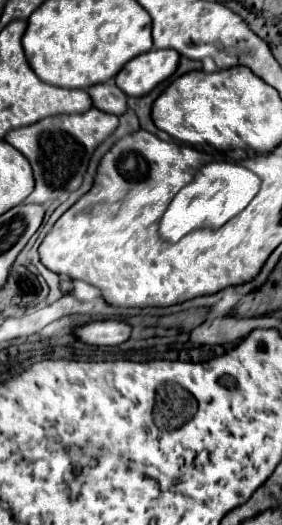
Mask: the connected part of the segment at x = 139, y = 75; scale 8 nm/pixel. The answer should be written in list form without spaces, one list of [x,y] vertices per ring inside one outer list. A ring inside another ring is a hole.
[[[150,49],[128,61],[114,81],[128,97],[142,97],[176,71],[178,59],[174,49]]]

